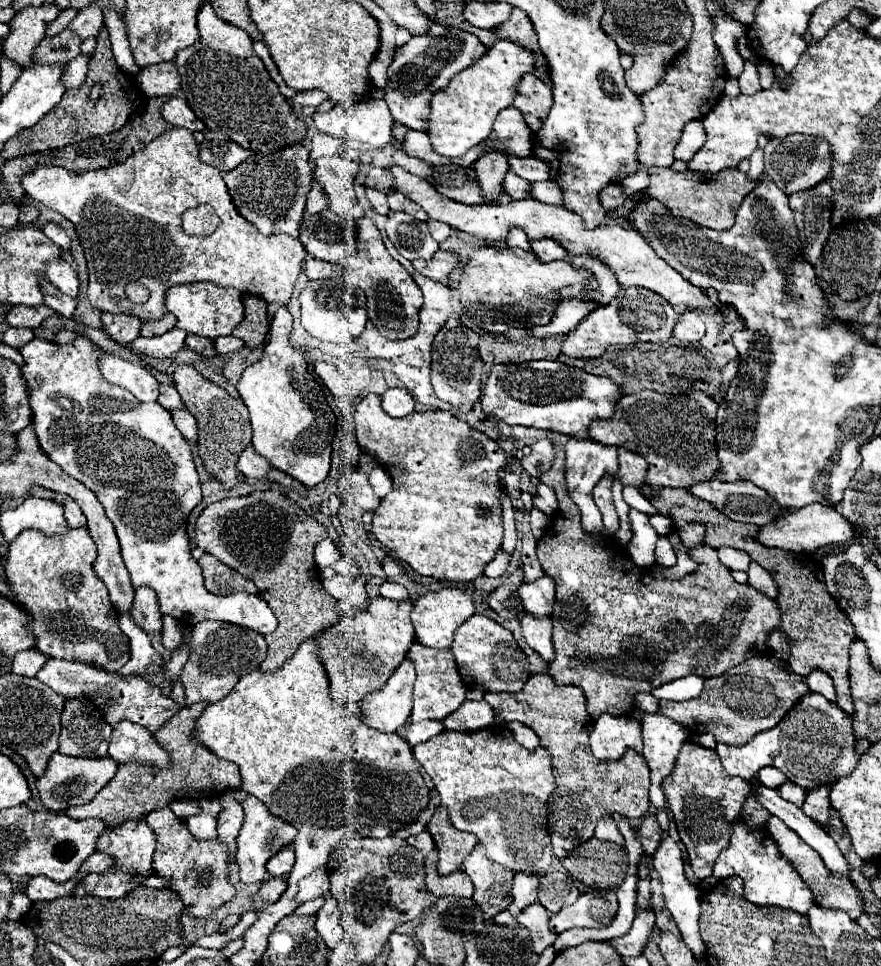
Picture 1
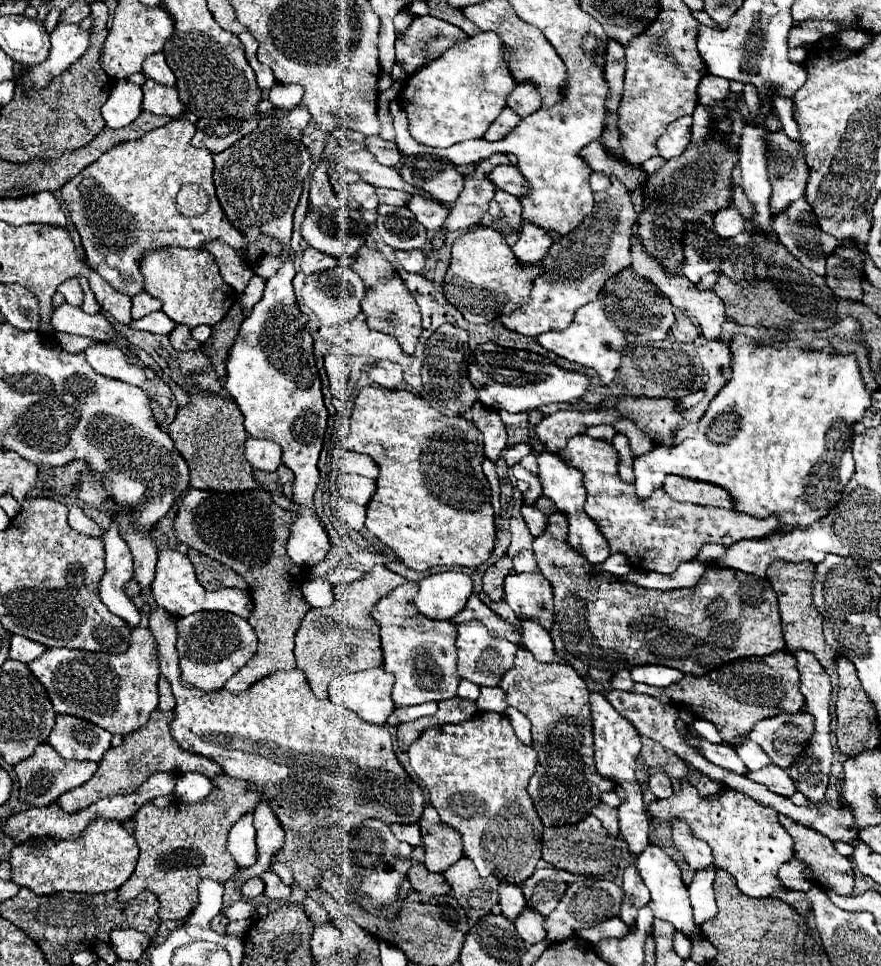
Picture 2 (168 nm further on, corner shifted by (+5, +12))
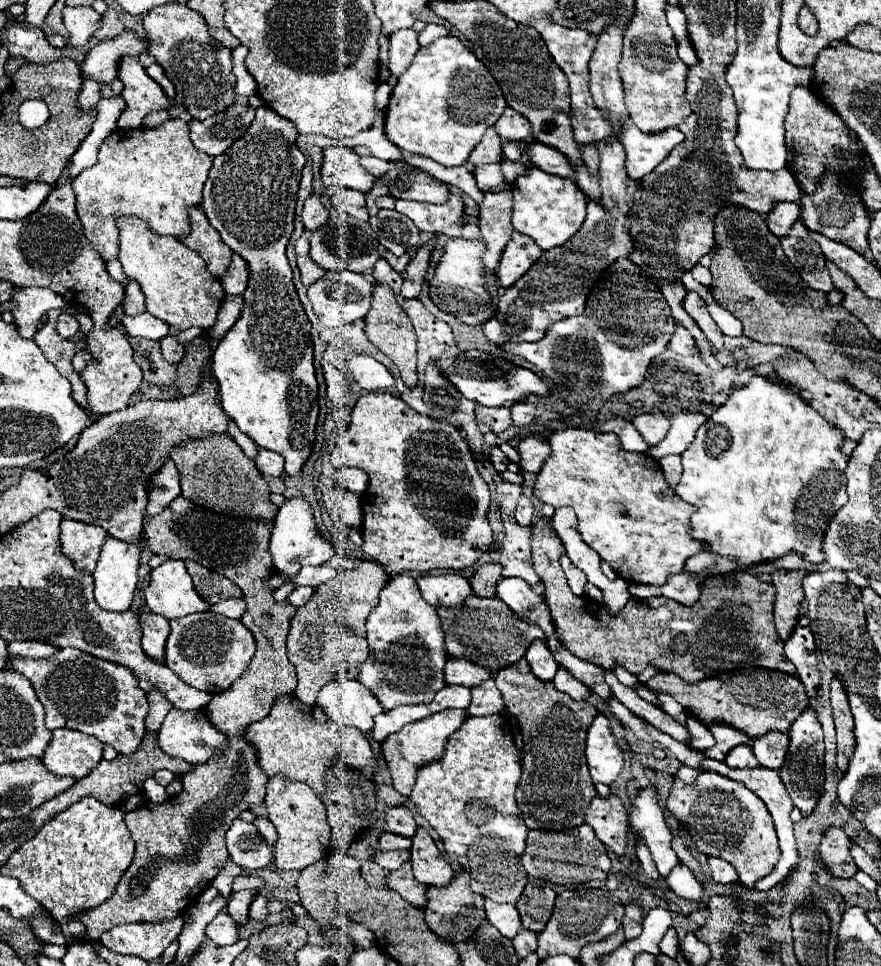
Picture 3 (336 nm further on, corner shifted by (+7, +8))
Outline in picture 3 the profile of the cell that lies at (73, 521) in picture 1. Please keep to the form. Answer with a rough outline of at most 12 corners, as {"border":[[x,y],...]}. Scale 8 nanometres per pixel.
{"border":[[63,520],[61,552],[91,574],[109,534]]}

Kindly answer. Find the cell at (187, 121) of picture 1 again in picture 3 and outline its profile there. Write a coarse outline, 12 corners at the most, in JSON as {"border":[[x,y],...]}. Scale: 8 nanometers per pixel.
{"border":[[137,58],[119,60],[125,110],[119,128],[137,128],[151,110],[171,106]]}

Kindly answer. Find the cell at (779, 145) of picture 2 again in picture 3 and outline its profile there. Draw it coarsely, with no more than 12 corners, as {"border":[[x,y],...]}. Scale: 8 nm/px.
{"border":[[781,202],[767,214],[767,226],[785,238],[797,218],[797,204]]}

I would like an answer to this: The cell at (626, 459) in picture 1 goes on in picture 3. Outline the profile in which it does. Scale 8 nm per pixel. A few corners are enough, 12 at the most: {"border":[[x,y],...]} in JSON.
{"border":[[641,414],[631,422],[651,446],[669,432],[669,416]]}

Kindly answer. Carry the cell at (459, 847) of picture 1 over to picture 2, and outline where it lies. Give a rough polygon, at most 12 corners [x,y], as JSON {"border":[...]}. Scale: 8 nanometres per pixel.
{"border":[[427,804],[419,820],[425,868],[445,872],[463,856],[457,830]]}

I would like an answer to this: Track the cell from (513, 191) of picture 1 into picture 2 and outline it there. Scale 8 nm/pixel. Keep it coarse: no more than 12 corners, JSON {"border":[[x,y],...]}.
{"border":[[505,190],[495,192],[495,200],[513,228],[521,226],[519,198]]}

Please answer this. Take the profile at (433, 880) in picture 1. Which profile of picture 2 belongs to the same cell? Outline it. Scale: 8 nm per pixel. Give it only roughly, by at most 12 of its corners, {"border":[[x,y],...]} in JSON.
{"border":[[423,846],[413,850],[407,874],[411,886],[427,896],[449,894],[441,874],[423,866]]}

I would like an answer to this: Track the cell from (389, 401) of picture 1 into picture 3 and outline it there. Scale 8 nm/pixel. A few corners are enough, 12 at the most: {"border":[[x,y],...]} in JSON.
{"border":[[351,356],[345,366],[367,392],[395,386],[389,370],[371,356]]}

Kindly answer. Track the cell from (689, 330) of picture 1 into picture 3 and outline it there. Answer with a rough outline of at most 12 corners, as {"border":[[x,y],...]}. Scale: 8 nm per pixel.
{"border":[[677,324],[669,348],[681,356],[689,356],[695,340]]}

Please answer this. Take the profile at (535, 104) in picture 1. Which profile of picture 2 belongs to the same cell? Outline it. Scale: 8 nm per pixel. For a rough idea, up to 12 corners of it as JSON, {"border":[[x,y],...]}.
{"border":[[519,82],[507,106],[521,118],[541,108],[533,82]]}

